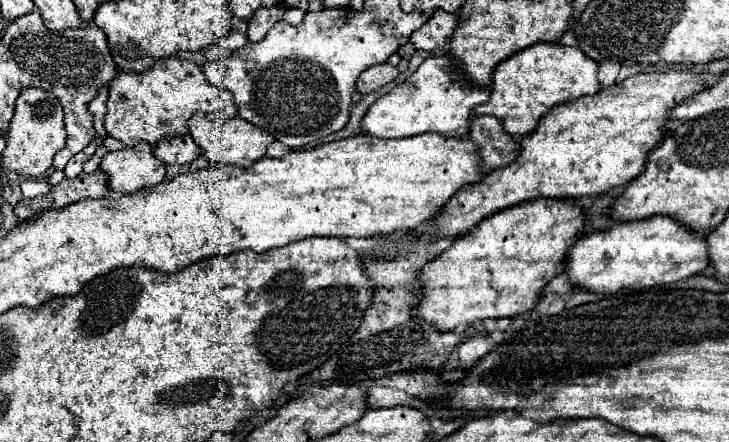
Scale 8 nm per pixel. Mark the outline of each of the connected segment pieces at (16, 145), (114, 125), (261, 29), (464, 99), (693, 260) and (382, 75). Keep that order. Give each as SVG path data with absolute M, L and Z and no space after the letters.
M24 88L16 100L16 112L6 132L6 150L2 154L4 168L28 178L40 178L52 166L54 154L64 148L64 142L64 112L58 98L52 92L40 88Z
M180 58L158 60L150 70L142 74L118 74L110 84L106 108L106 132L108 136L120 140L124 146L136 146L142 140L150 146L156 146L162 138L188 134L188 121L187 128L184 128L184 120L196 112L222 120L238 116L236 104L232 104L232 94L216 88L214 84L208 84L198 64Z
M272 6L272 8L260 8L250 20L248 20L248 40L250 42L258 42L262 40L268 30L282 20L284 8L280 6Z
M448 54L444 56L430 56L426 58L418 70L398 84L388 94L380 96L366 116L362 118L362 132L374 138L390 140L390 138L408 138L424 132L436 132L448 138L462 138L468 132L468 120L472 108L488 100L486 88L476 88L468 80L462 80L464 72L450 60Z
M652 216L636 222L622 222L608 230L584 234L574 242L564 258L564 274L568 280L596 294L612 294L624 288L642 290L658 284L672 284L688 276L700 274L708 266L704 236L680 226L674 218Z
M388 62L376 64L376 66L372 66L372 68L368 68L368 70L364 70L364 72L360 74L360 78L358 78L358 82L356 82L356 90L358 90L360 94L368 94L368 92L372 92L372 90L384 86L386 82L394 80L396 76L398 76L398 68L396 68L396 66L392 66L392 64L388 64Z

